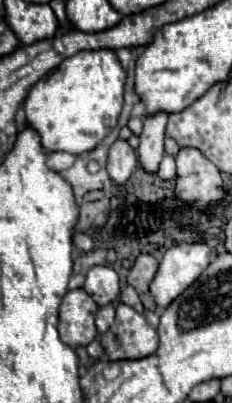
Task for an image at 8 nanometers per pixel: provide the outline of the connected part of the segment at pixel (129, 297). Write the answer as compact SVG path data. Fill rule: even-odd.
M125 287L125 289L121 291L121 295L119 295L119 301L121 301L121 303L125 303L125 305L129 305L129 307L133 307L133 309L135 309L135 311L139 311L139 313L143 313L141 299L139 299L139 295L135 293L135 289L133 289L133 287Z

